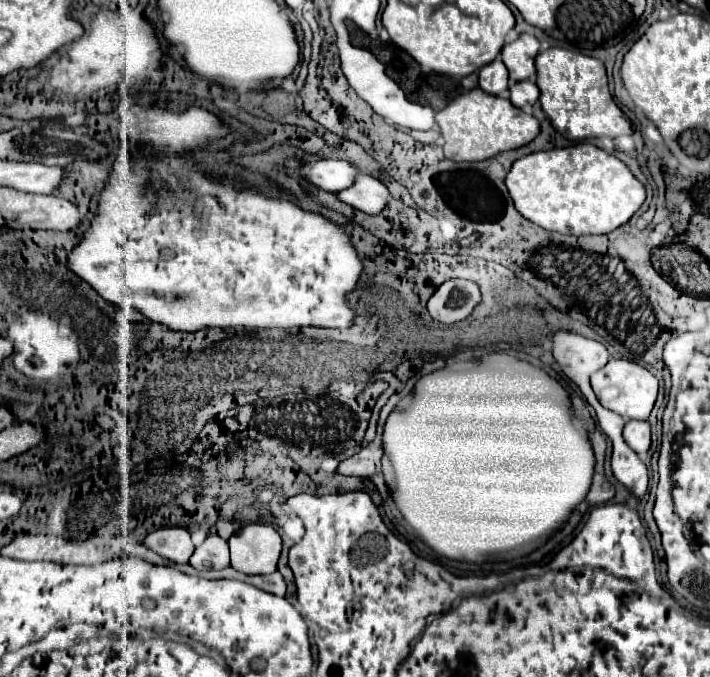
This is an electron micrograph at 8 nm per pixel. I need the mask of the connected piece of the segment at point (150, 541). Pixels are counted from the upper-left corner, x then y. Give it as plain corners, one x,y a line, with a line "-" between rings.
170,526
170,528
160,528
152,534
148,534
142,542
146,548
154,550
158,556
176,562
176,564
186,564
194,552
194,544
190,540
190,534
186,528
180,526

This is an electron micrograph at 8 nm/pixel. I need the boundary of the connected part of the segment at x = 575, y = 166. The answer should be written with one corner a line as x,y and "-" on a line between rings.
586,142
534,152
516,160
506,176
506,186
524,218
546,230
574,236
616,230
630,220
646,198
644,186
624,162

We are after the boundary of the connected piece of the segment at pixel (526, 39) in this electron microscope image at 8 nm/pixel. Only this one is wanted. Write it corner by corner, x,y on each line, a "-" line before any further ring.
520,34
518,40
506,44
502,48
502,62
508,68
508,78
512,82
528,80
536,74
534,70
534,58
538,54
540,42
530,34

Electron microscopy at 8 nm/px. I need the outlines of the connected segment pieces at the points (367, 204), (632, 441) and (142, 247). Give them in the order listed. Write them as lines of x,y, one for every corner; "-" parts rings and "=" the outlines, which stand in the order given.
358,174
354,186
338,192
338,198
366,214
380,214
388,204
386,184
372,174
=
630,420
624,426
626,444
640,456
644,456
650,448
650,424
642,420
=
224,179
221,182
210,182
210,180
174,180
174,184
176,184
176,186
180,184
180,188
164,192
168,198
186,198
186,196
190,196
188,190
192,190
192,196
186,198
186,200
180,200
180,202
172,202
172,200
168,200
168,198
164,198
164,196
150,196
150,190
148,190
148,194
146,194
146,188
144,188
144,186
138,186
138,184
128,184
128,186
124,186
122,182
116,182
116,180
108,182
108,184
102,188
102,192
98,194
98,208
96,208
96,214
94,214
94,218
92,218
92,226
82,234
80,242
78,242
78,244
72,248
72,252
66,256
66,268
72,270
72,272
74,272
78,278
82,278
84,282
88,282
106,302
110,302
110,304
114,304
114,306
120,306
120,308
136,308
142,316
146,316
146,318
152,320
152,322
158,322
158,324
166,326
166,328
172,330
172,332
198,332
198,330
202,330
202,328
228,328
228,326
246,326
246,328
294,328
294,326
296,326
296,328
302,328
302,326
314,326
314,328
350,328
350,326
354,326
356,312
348,306
348,298
346,298
346,296
348,296
352,290
356,290
364,266
362,266
362,260
360,260
358,252
354,250
354,244
350,242
350,236
344,232
344,228
342,228
340,224
332,222
332,220
326,218
322,212
308,212
308,210
302,210
298,204
294,204
294,202
290,202
290,200
284,200
284,198
270,198
270,196
258,192
254,186
236,188
231,179

